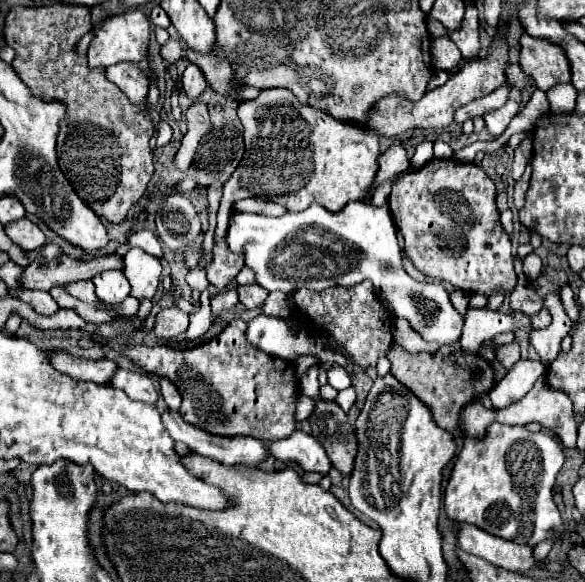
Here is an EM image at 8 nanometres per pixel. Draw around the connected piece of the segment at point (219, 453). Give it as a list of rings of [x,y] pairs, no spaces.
[[[163,414],[163,424],[169,430],[175,442],[185,442],[193,452],[201,456],[209,456],[221,464],[235,466],[257,466],[267,460],[271,454],[263,440],[257,438],[221,438],[205,434],[205,430],[195,430],[185,424],[179,414]]]

